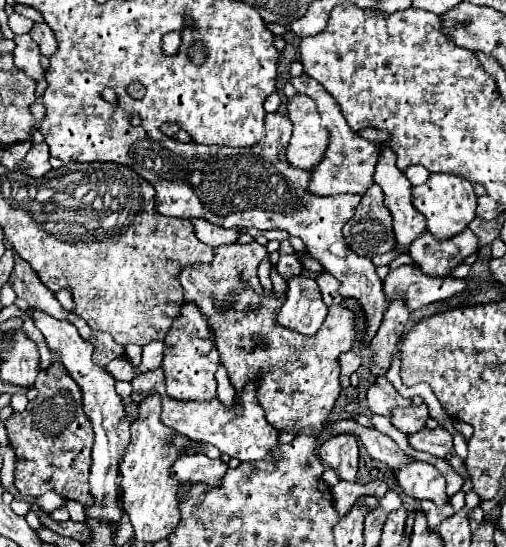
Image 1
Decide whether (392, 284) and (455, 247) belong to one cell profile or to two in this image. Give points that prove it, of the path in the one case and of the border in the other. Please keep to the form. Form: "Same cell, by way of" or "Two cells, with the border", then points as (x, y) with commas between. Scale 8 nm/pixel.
Two cells, with the border (420, 267), (422, 268), (423, 273), (425, 275), (430, 275), (432, 278), (447, 278), (452, 276)

